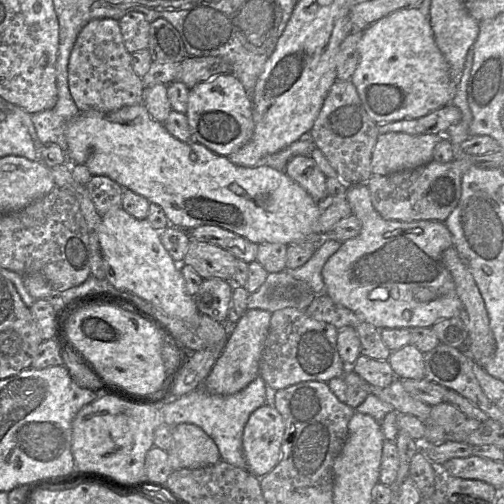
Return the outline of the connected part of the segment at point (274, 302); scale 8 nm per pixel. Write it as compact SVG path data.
M283 270L268 273L260 288L249 295L247 309L261 309L271 313L288 307L305 310L316 296L307 282Z

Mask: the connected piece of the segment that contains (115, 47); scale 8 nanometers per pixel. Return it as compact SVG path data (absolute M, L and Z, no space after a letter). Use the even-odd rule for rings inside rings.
M96 19L82 28L69 57L68 87L80 112L109 113L143 103L142 79L133 71L131 53L124 46L117 20Z

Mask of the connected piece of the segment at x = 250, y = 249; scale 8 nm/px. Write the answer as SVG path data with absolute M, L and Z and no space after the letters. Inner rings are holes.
M204 225L187 231L190 239L217 245L246 263L257 259L258 244L227 229Z

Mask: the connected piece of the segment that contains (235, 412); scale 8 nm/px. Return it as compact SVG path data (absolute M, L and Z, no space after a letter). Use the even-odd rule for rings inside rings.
M259 375L246 388L231 394L210 394L199 387L181 397L160 405L163 423L176 426L181 423L194 424L200 427L217 445L221 460L240 469L246 469L242 436L250 415L266 403L266 382Z

